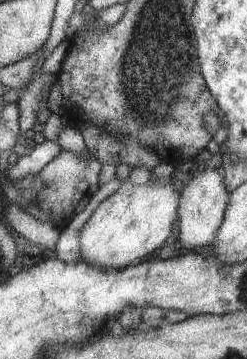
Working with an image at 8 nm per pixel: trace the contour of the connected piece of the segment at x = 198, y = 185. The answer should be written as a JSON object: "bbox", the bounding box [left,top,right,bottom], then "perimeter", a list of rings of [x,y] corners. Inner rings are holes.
{"bbox":[179,168,230,249],"perimeter":[[[207,168],[192,177],[192,181],[181,190],[179,209],[179,239],[181,246],[191,249],[208,247],[216,239],[220,226],[224,223],[225,213],[230,204],[224,172],[222,169]]]}

